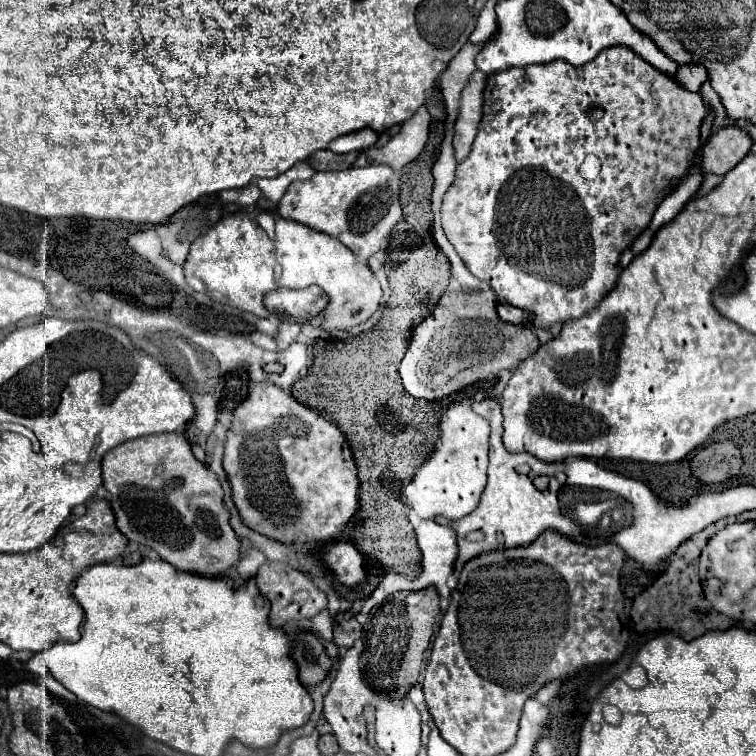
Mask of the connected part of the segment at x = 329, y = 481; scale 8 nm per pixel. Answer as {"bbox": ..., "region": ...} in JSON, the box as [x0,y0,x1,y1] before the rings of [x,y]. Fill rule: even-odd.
{"bbox":[224,383,358,543],"region":[[[272,383],[252,387],[248,399],[234,409],[232,427],[224,445],[224,471],[232,487],[232,501],[244,525],[280,543],[332,543],[358,511],[358,473],[350,445],[338,425],[298,403]]]}

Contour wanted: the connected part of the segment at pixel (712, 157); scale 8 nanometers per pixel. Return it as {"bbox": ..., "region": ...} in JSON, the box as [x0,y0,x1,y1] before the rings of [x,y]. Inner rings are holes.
{"bbox":[700,125,752,175],"region":[[[738,125],[716,129],[702,147],[700,155],[702,169],[706,173],[726,175],[732,167],[736,167],[744,159],[750,147],[752,147],[750,133],[740,129]]]}

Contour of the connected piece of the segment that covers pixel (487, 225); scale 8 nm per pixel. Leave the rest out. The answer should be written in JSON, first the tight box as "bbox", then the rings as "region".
{"bbox":[442,45,706,331],"region":[[[624,45],[600,51],[600,55],[596,55],[592,63],[578,69],[566,61],[552,61],[548,65],[528,65],[522,69],[512,67],[492,75],[488,81],[490,83],[486,87],[488,97],[484,103],[484,119],[474,139],[472,153],[464,163],[456,167],[456,179],[444,195],[442,227],[448,241],[454,245],[456,253],[472,271],[472,275],[476,275],[480,281],[486,281],[502,303],[528,311],[532,315],[532,329],[550,331],[556,323],[584,317],[586,313],[596,309],[604,301],[604,297],[616,287],[616,281],[620,277],[618,263],[622,253],[650,225],[656,205],[664,195],[664,189],[674,183],[674,179],[686,173],[688,165],[692,163],[692,157],[700,149],[700,125],[706,115],[706,105],[700,93],[684,89],[674,77],[668,77],[662,71],[654,69],[650,63],[640,59],[630,47]]]}

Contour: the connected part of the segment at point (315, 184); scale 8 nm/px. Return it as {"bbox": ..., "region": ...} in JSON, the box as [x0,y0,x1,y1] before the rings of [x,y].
{"bbox":[278,165,402,259],"region":[[[368,165],[364,169],[350,167],[346,171],[316,171],[312,179],[294,181],[288,187],[286,195],[278,203],[278,213],[340,239],[354,255],[368,259],[384,247],[392,227],[402,217],[398,185],[398,175],[388,165]]]}

